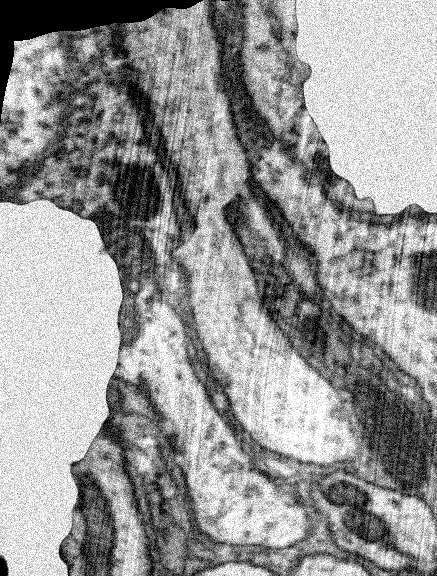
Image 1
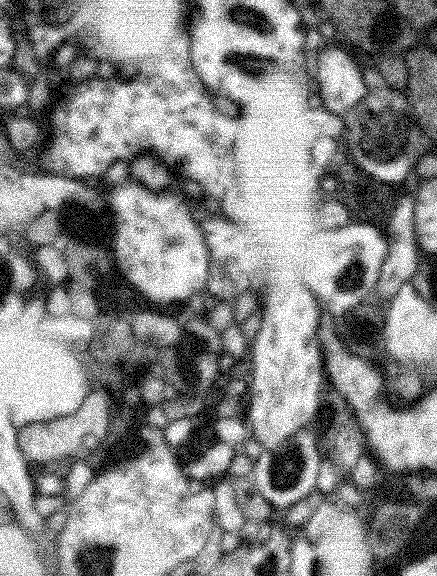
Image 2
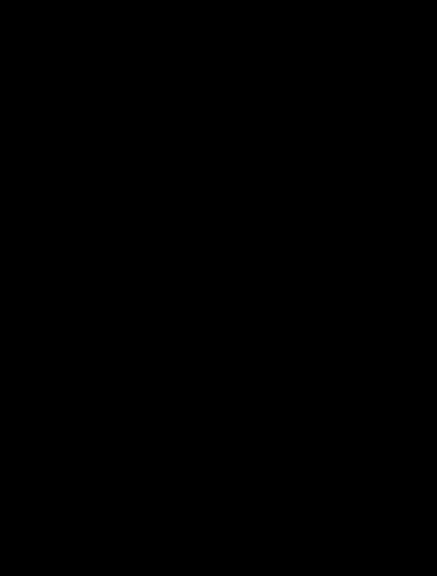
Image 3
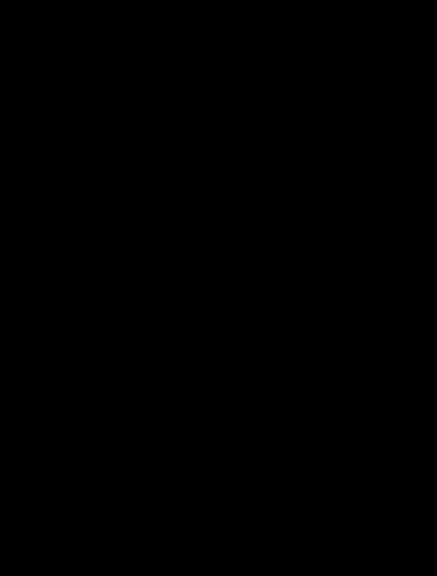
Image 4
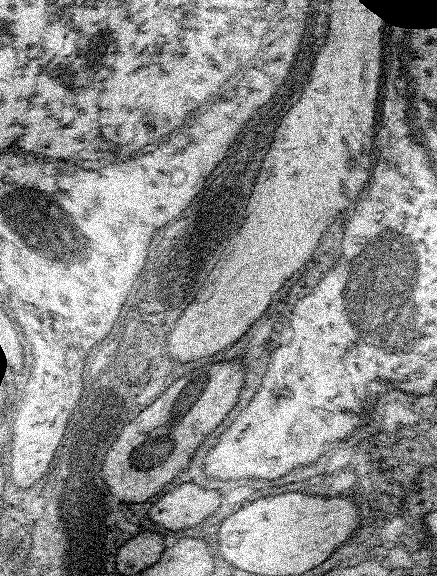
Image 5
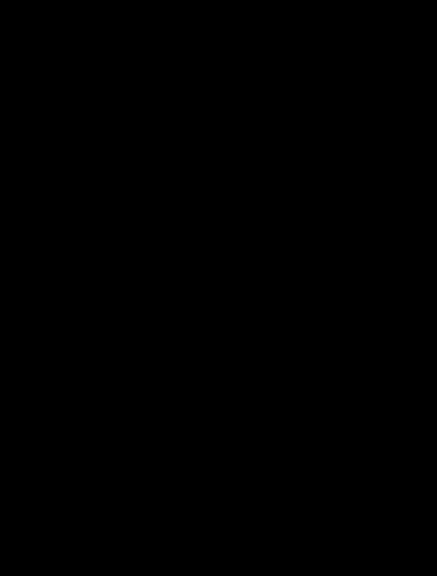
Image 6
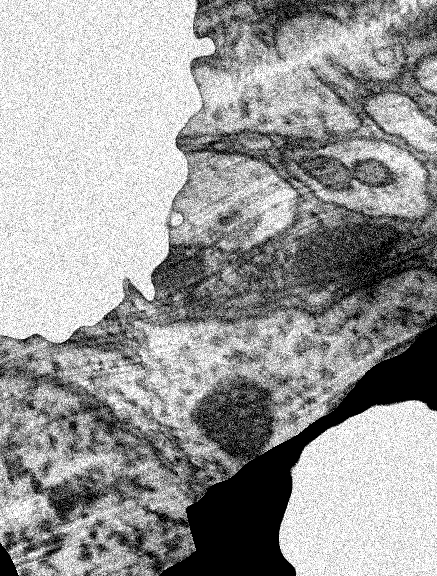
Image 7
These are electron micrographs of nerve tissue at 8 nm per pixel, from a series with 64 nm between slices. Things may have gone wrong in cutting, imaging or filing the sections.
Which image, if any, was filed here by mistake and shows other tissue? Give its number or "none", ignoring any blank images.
2

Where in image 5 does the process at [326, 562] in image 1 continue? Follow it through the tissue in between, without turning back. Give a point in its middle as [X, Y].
[188, 506]

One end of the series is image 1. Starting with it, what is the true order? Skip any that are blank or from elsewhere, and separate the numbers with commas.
1, 7, 5

